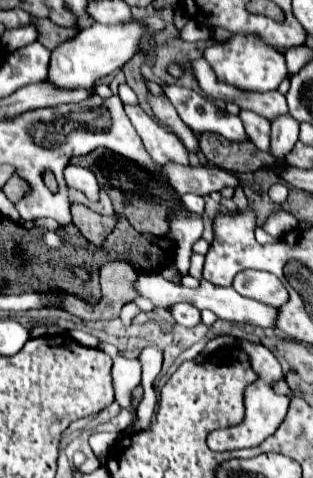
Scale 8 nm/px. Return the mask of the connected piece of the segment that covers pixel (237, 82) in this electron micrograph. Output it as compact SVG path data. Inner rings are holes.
M232 34L228 40L208 46L204 50L204 58L216 72L216 76L230 84L236 86L238 90L244 92L270 92L280 86L280 82L288 76L286 72L286 62L284 54L264 42L258 34Z

